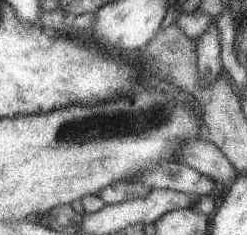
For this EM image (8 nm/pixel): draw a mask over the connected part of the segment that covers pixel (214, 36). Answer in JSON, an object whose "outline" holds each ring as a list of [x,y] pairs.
{"outline":[[[214,21],[203,35],[200,35],[196,41],[196,66],[197,71],[199,67],[209,67],[211,75],[217,75],[217,79],[224,75],[221,63],[221,44],[220,31]]]}

